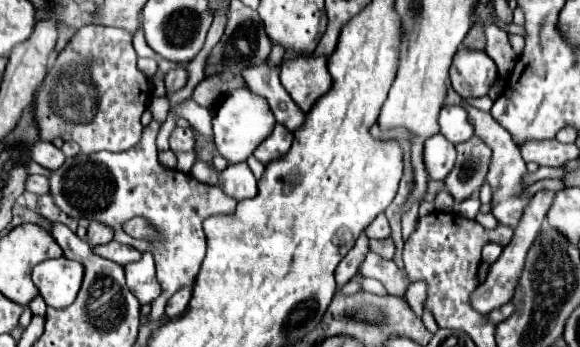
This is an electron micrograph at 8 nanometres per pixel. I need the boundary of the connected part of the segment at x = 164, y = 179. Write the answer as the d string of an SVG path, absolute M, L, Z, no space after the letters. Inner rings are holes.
M150 121L144 127L142 139L128 151L110 153L100 151L92 155L76 155L66 159L66 163L52 171L50 189L54 203L68 215L80 219L96 219L114 229L115 241L126 243L138 251L150 251L156 261L156 277L162 285L162 295L152 301L150 315L142 317L142 323L158 321L164 317L164 307L168 299L180 291L184 285L192 287L194 279L200 271L204 253L206 253L206 237L202 231L202 221L212 215L228 215L234 213L236 201L226 197L226 193L218 185L204 185L196 181L192 175L182 171L166 169L156 159L156 133L160 129L158 121ZM134 217L144 217L158 233L156 241L134 239L122 229L122 223Z

